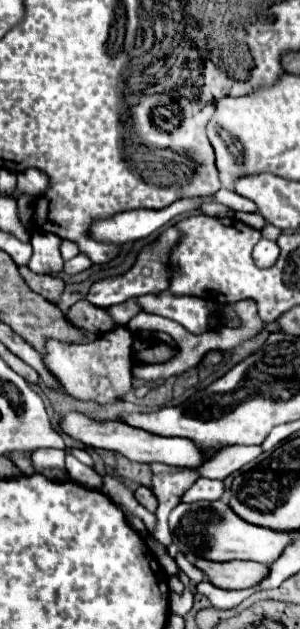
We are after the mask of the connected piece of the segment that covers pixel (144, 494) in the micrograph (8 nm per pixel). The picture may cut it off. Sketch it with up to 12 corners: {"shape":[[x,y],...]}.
{"shape":[[148,487],[134,491],[136,501],[148,511],[156,511],[158,501]]}

